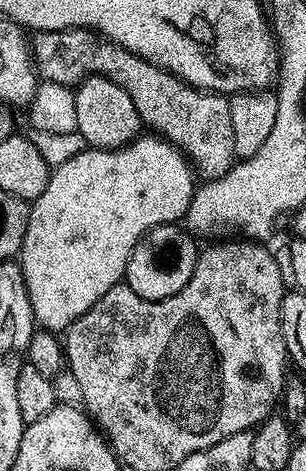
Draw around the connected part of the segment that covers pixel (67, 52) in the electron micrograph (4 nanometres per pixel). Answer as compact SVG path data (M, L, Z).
M68 27L65 31L37 31L31 36L30 50L36 74L43 81L75 88L89 75L101 75L114 85L122 85L138 109L141 124L149 132L173 143L201 180L222 177L238 162L234 149L234 128L231 124L229 96L215 91L191 87L177 75L122 49L86 27Z

